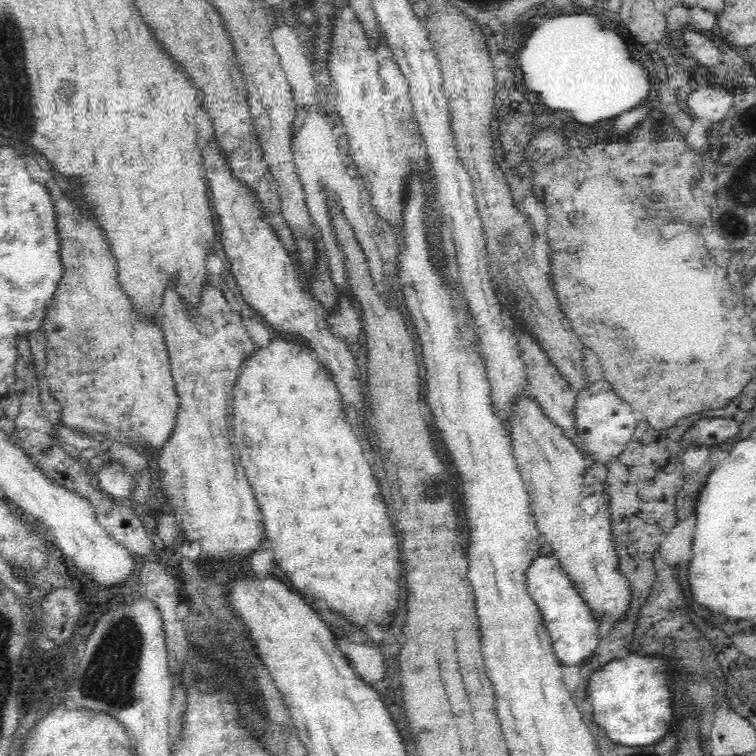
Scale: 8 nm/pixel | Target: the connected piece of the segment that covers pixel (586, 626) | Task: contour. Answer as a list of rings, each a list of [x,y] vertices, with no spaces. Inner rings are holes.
[[[538,555],[532,559],[528,570],[524,571],[525,585],[528,596],[532,598],[532,602],[538,608],[541,614],[541,619],[548,633],[551,645],[558,658],[561,666],[578,666],[586,656],[594,654],[594,650],[601,641],[603,633],[599,630],[600,625],[593,619],[588,607],[584,605],[584,601],[576,592],[575,586],[570,582],[567,574],[562,571],[558,559],[554,556],[547,557]]]

